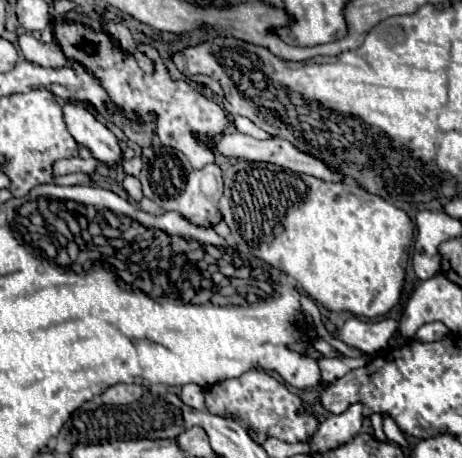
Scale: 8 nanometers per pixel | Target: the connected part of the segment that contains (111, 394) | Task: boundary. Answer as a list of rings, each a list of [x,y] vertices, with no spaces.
[[[116,384],[102,394],[102,402],[108,406],[128,406],[142,396],[142,388],[136,384]]]

